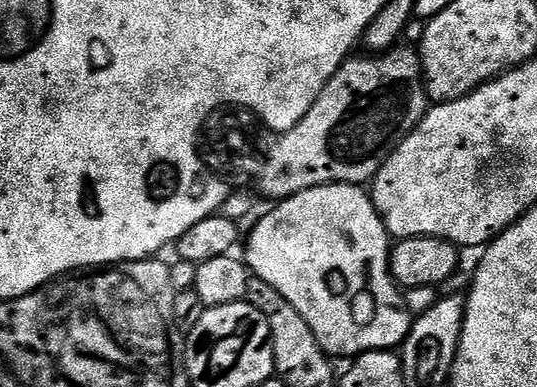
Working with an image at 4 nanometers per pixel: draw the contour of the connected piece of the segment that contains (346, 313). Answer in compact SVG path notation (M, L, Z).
M324 183L322 187L312 187L306 191L300 191L298 195L290 195L288 199L280 200L274 207L277 208L267 212L254 225L253 232L249 235L249 244L245 247L243 259L250 272L256 278L267 281L267 285L279 289L279 293L283 293L285 300L291 305L295 305L295 309L299 309L299 317L303 317L303 321L307 321L307 325L311 325L311 333L315 333L315 337L326 355L330 357L338 355L339 358L345 359L344 361L349 361L356 356L367 354L368 351L388 351L400 348L413 327L414 316L409 315L408 309L405 308L405 299L401 296L404 295L402 288L394 283L393 274L389 272L391 236L389 230L385 228L385 222L381 220L375 209L370 192L351 183Z

